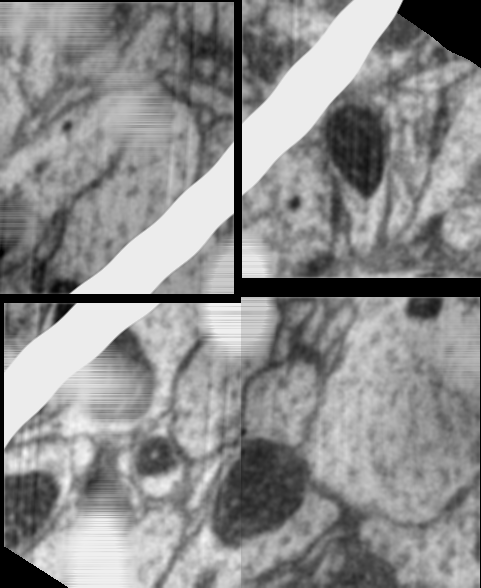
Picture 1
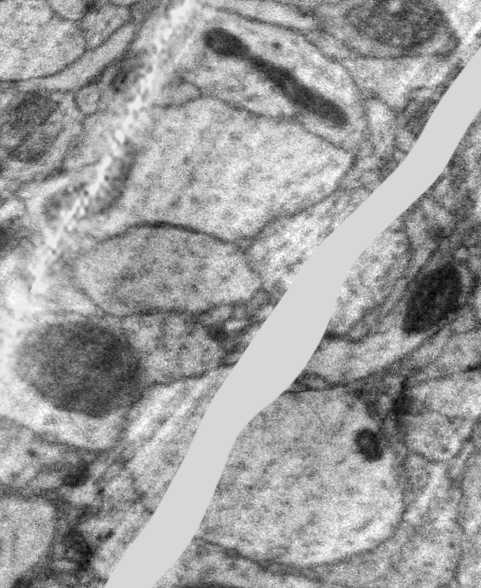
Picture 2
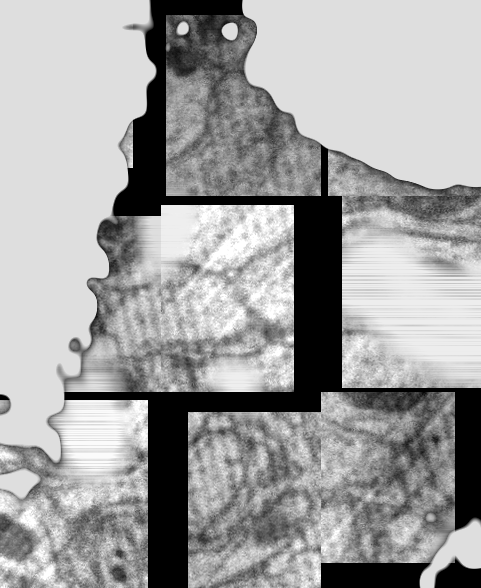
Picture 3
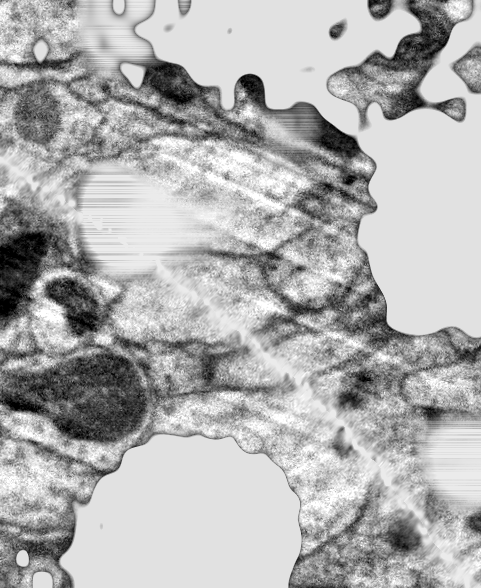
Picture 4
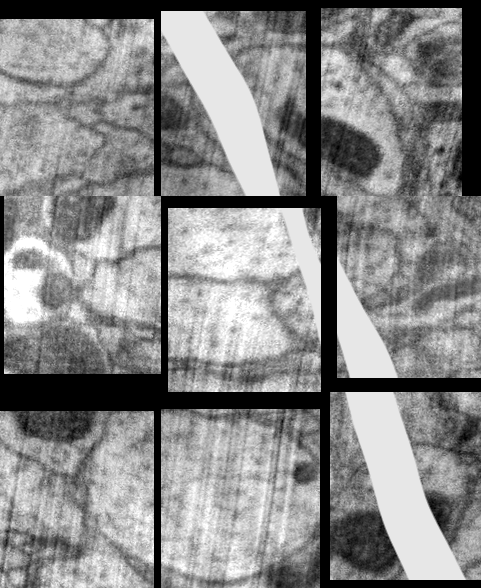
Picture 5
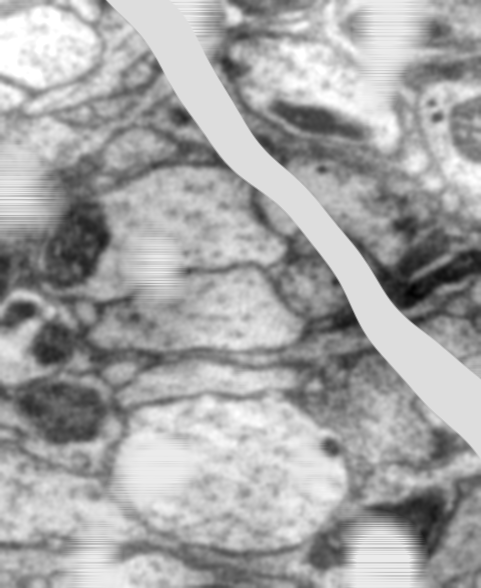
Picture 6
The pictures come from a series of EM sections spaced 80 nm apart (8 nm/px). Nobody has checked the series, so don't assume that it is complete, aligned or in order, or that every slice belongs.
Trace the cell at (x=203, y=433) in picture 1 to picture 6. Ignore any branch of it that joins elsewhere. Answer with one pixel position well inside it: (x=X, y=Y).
(x=236, y=310)

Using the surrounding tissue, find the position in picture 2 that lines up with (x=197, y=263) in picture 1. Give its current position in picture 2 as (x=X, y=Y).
(x=240, y=195)

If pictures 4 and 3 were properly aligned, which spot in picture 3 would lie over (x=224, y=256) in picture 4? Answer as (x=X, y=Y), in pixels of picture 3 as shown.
(x=204, y=271)

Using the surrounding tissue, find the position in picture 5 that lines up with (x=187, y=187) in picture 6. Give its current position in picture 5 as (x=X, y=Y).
(x=173, y=191)

